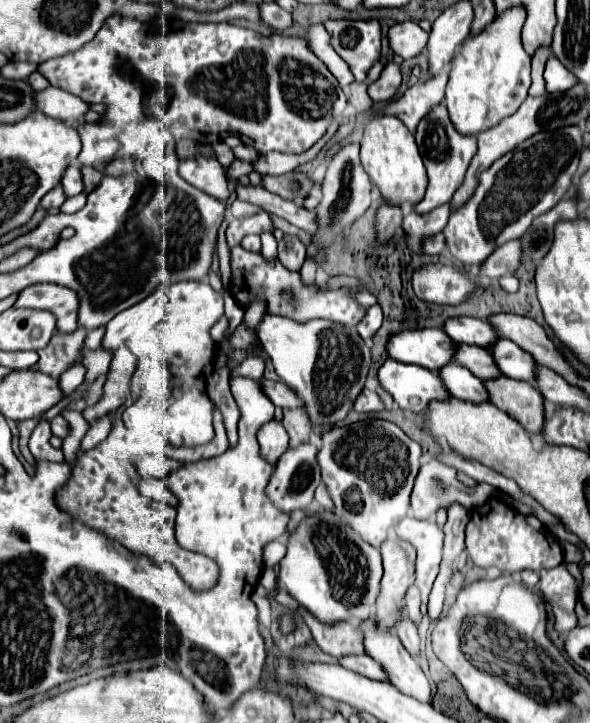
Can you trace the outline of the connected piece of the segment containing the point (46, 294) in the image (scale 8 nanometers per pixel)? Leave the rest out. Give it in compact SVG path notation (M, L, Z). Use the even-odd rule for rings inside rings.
M33 284L19 292L15 302L17 308L35 308L47 310L57 318L57 330L73 332L77 328L77 310L79 300L75 292L57 284Z

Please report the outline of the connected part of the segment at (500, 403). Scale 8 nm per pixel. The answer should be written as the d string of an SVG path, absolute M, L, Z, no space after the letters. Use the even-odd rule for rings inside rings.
M501 376L499 380L485 382L491 392L491 402L505 414L515 418L529 434L543 434L545 412L541 392L529 384Z

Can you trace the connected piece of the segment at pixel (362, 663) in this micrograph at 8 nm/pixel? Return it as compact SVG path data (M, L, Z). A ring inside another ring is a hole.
M353 654L353 656L343 656L343 658L337 658L337 662L343 666L343 668L349 668L349 670L355 670L363 676L369 676L373 680L387 680L385 672L379 668L379 664L375 664L369 656L365 654Z

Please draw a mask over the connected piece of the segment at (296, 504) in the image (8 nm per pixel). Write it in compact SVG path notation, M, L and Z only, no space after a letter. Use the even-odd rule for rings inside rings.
M301 444L297 448L289 448L277 462L271 480L265 488L265 496L273 502L275 508L279 508L285 514L291 514L295 510L307 510L313 502L313 492L321 482L319 466L317 466L317 448L313 444Z

